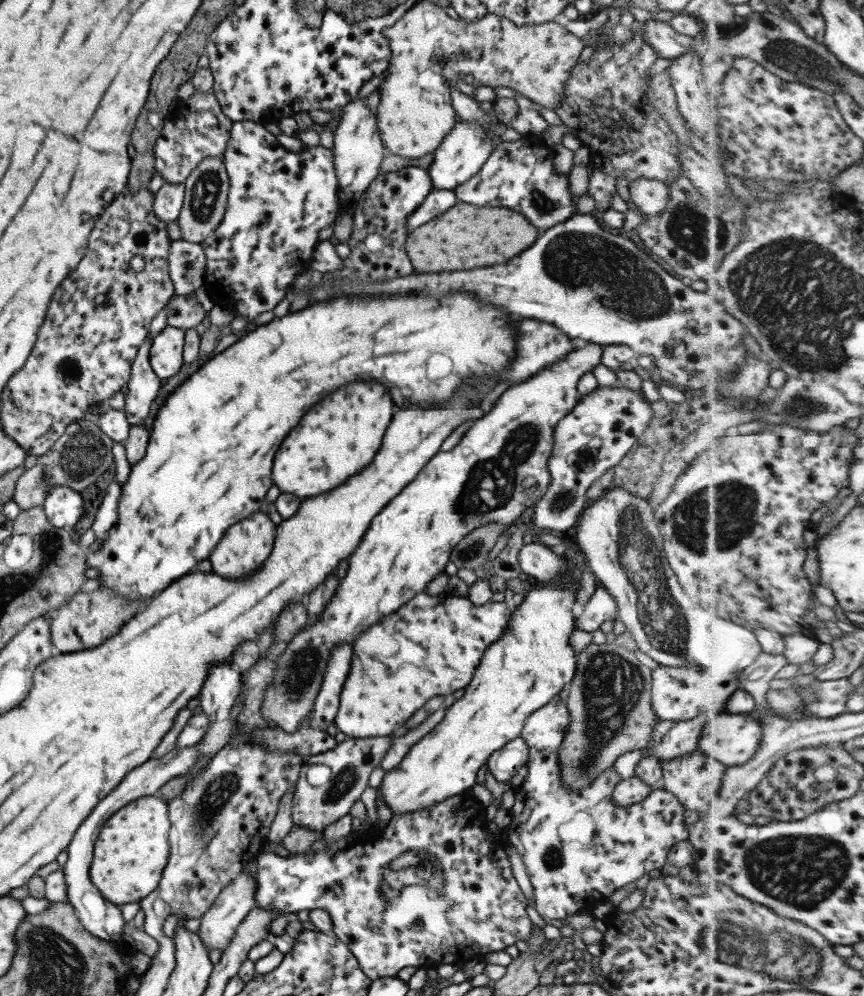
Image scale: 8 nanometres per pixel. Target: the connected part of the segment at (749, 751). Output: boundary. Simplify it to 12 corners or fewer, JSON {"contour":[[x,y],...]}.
{"contour":[[745,713],[707,717],[696,749],[728,767],[762,747],[763,722]]}

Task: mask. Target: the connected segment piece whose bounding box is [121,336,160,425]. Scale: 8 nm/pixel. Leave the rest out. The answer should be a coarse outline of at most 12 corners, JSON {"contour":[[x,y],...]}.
{"contour":[[145,336],[130,364],[121,410],[143,422],[159,390]]}

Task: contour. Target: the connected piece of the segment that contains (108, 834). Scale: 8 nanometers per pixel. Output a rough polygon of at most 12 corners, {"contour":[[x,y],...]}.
{"contour":[[139,797],[101,826],[90,881],[139,902],[168,859],[167,802]]}

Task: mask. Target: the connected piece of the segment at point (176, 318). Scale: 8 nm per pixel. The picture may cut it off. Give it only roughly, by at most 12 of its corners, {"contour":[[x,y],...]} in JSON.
{"contour":[[190,294],[163,308],[169,326],[194,328],[206,311]]}

